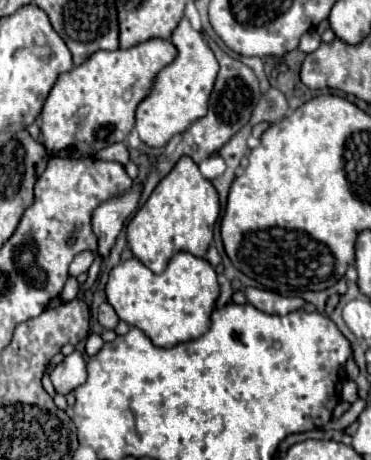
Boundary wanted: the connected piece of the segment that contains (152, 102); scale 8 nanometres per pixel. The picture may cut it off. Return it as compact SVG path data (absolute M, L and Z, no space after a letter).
M183 17L179 21L177 29L171 35L171 41L179 51L177 59L157 75L153 91L137 107L135 129L139 133L139 139L149 147L167 145L167 141L173 135L183 133L193 121L197 121L205 115L209 95L211 95L217 71L219 71L219 63L217 63L213 51L207 47L201 33L191 27L189 19Z

